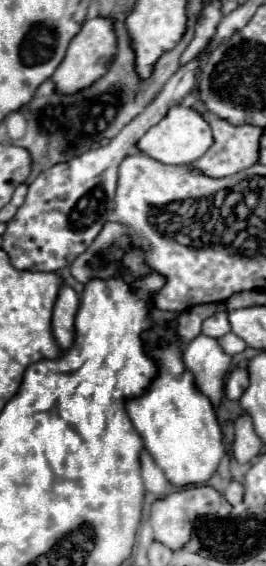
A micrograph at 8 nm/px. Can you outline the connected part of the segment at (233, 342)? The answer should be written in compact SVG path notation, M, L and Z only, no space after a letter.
M233 332L225 334L225 336L223 336L223 338L219 338L217 342L219 342L219 346L223 348L223 352L225 352L225 354L229 354L229 356L239 354L239 352L243 352L243 350L247 348L247 344L245 344L239 336L235 336Z

